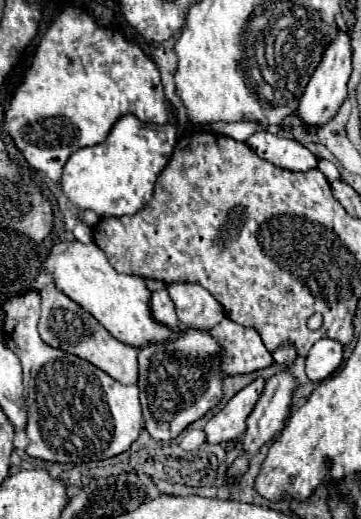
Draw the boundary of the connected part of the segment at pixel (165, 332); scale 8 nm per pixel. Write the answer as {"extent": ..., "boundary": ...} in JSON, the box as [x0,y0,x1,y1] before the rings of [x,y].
{"extent":[45,241,179,349],"boundary":[[[63,241],[51,249],[51,255],[45,261],[45,269],[53,273],[57,287],[69,295],[75,303],[79,303],[85,311],[89,311],[115,339],[141,349],[147,341],[169,341],[177,337],[179,331],[155,321],[151,313],[151,291],[145,285],[145,279],[139,275],[117,273],[105,253],[95,245],[83,245],[79,241]]]}

